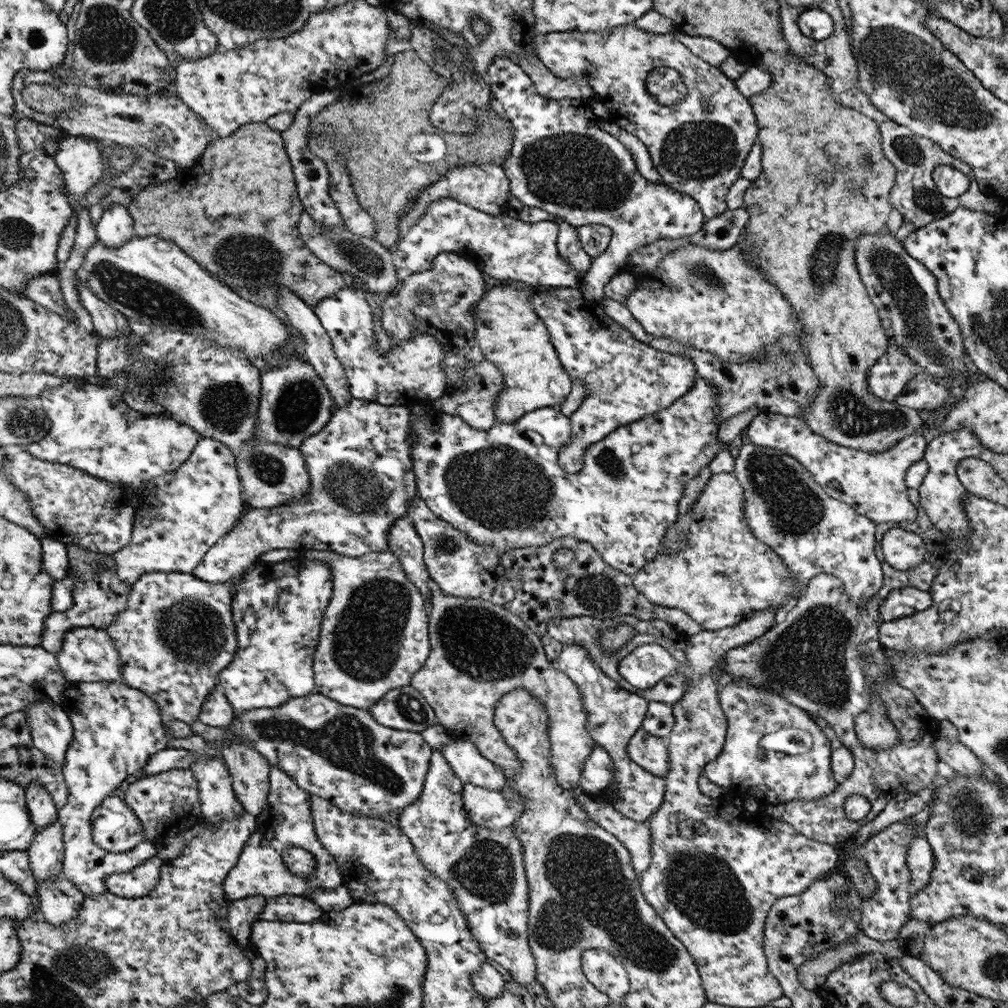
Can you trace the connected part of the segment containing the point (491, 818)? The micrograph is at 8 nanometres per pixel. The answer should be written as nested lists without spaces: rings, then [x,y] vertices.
[[[464,784],[465,808],[469,811],[469,820],[477,826],[502,831],[511,826],[525,811],[521,795],[518,798],[506,800],[500,791],[486,790],[481,785]]]

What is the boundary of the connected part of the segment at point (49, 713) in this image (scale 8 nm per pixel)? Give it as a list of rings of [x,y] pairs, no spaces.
[[[42,701],[28,707],[25,713],[34,746],[63,767],[73,737],[73,726],[66,711],[62,706]]]

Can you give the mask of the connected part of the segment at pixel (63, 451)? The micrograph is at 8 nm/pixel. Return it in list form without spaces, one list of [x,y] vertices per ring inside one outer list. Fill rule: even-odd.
[[[66,381],[56,388],[42,391],[39,398],[45,412],[52,419],[52,430],[44,439],[28,444],[22,449],[28,450],[34,457],[60,464],[73,465],[107,481],[118,483],[122,488],[132,488],[134,494],[146,491],[148,482],[167,472],[172,473],[181,466],[195,450],[201,440],[201,433],[178,421],[173,416],[142,414],[130,408],[124,399],[124,392],[116,387],[97,385],[96,383],[78,384]]]

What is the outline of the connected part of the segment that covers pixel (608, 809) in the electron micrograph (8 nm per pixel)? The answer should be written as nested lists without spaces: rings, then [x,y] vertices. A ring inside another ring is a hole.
[[[582,792],[575,798],[587,815],[606,832],[613,834],[628,850],[631,865],[638,877],[649,867],[651,861],[651,832],[644,823],[622,816],[606,800]]]

